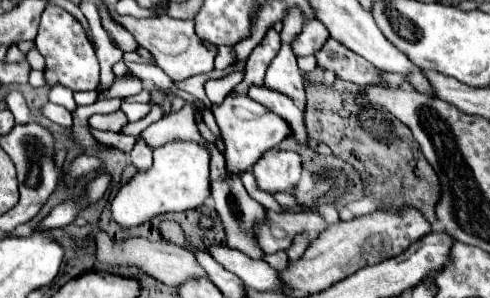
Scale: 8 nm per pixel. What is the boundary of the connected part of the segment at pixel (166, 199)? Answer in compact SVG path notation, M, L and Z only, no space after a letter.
M170 141L154 149L152 169L148 169L146 173L136 173L136 177L118 191L118 195L112 201L112 217L120 227L136 227L156 215L196 209L208 199L208 195L210 195L210 151L196 141Z

